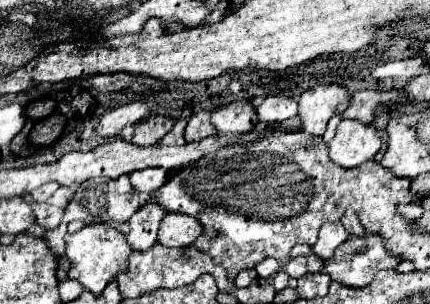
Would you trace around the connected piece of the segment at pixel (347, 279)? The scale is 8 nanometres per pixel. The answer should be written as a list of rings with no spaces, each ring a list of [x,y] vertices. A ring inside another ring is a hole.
[[[367,232],[365,238],[349,236],[333,254],[323,262],[323,274],[343,286],[363,288],[379,270],[391,270],[401,260],[391,256],[379,236]]]

